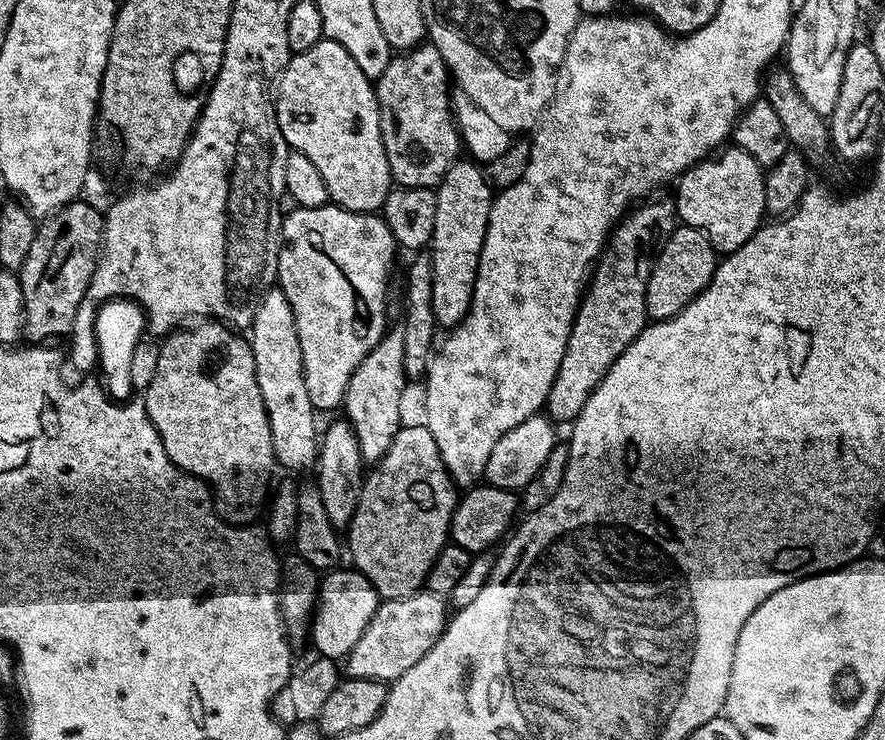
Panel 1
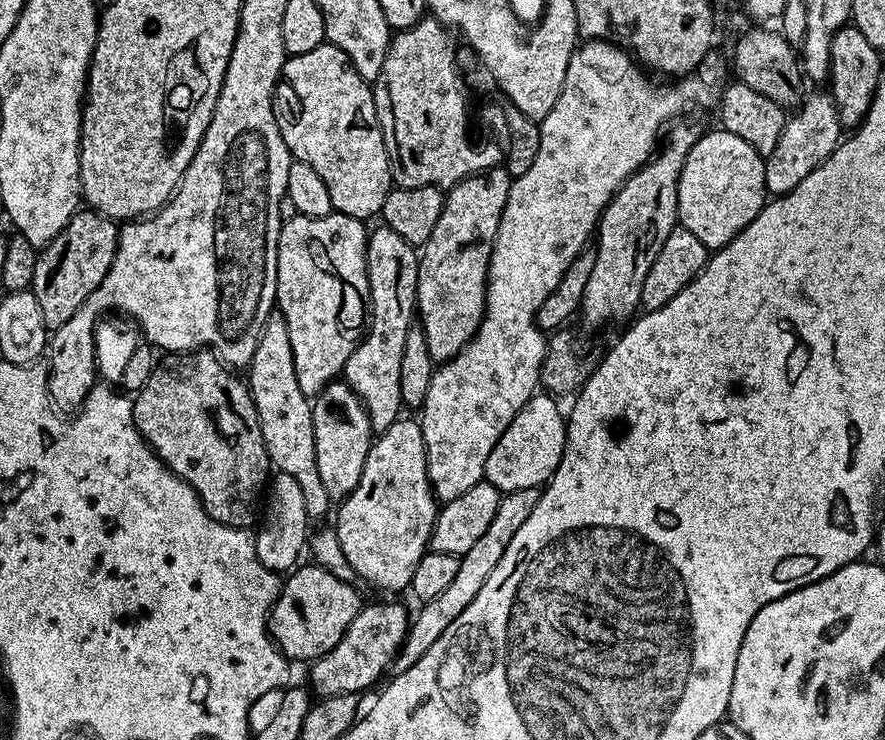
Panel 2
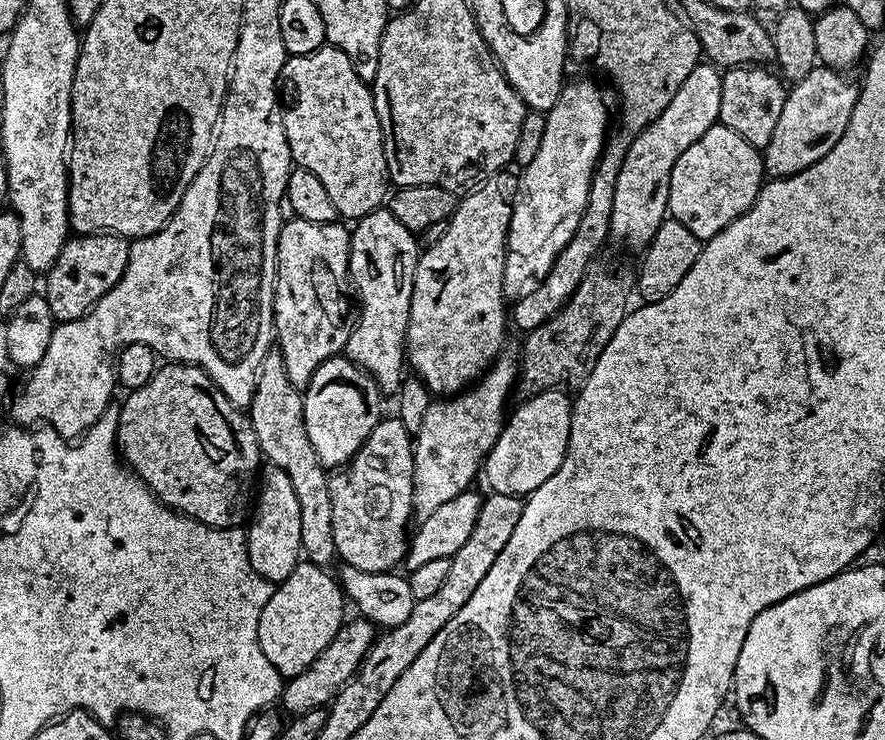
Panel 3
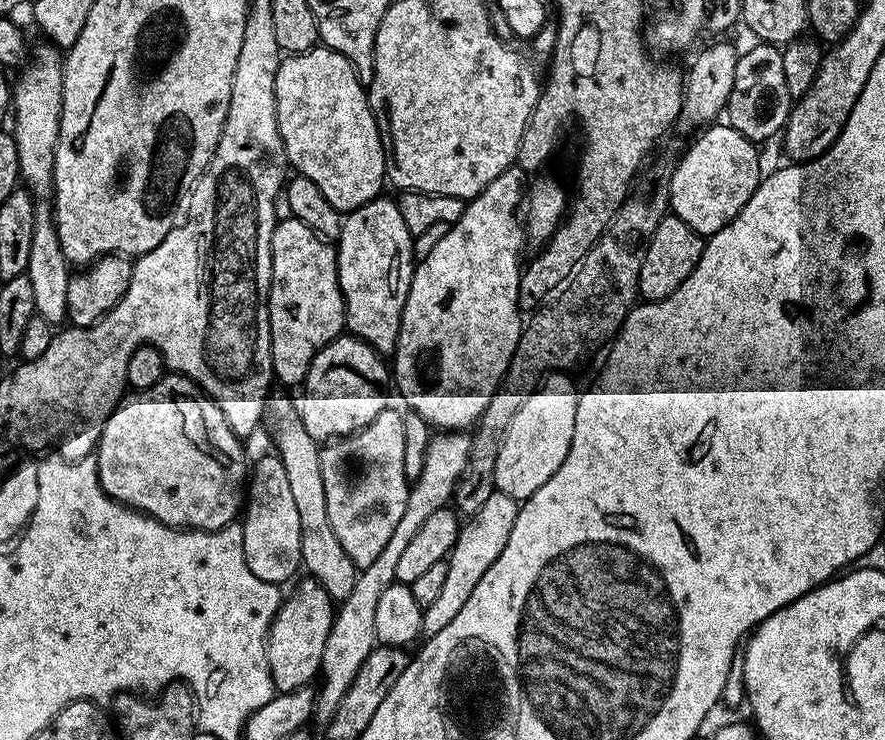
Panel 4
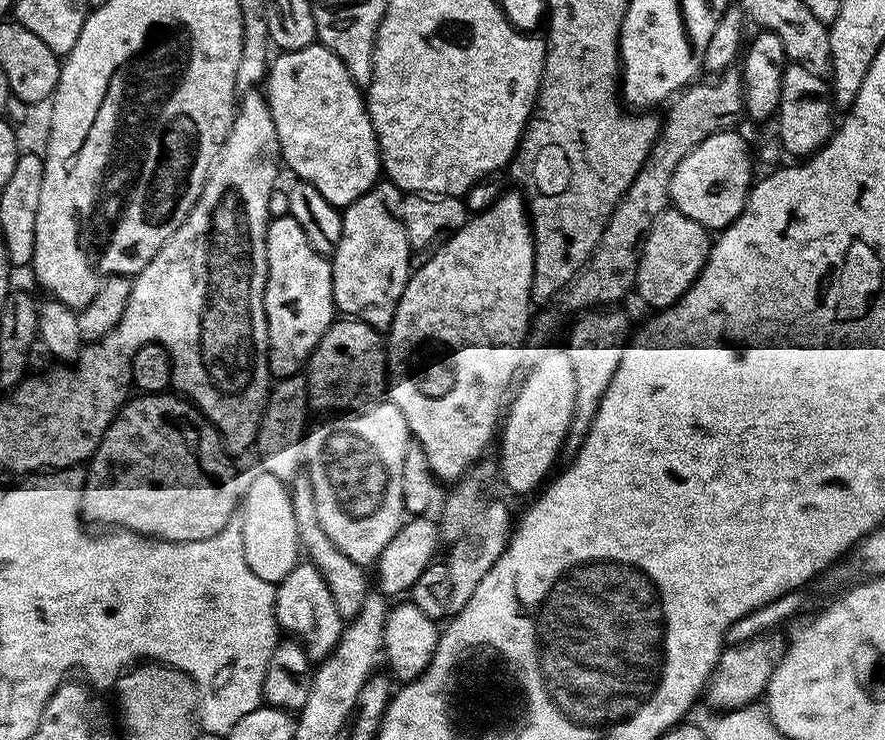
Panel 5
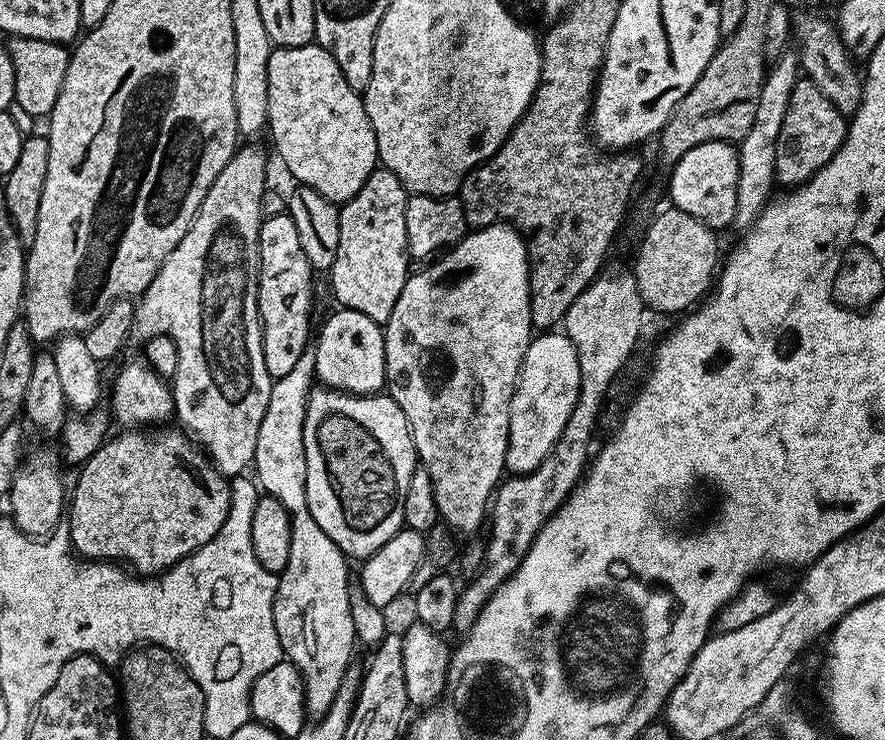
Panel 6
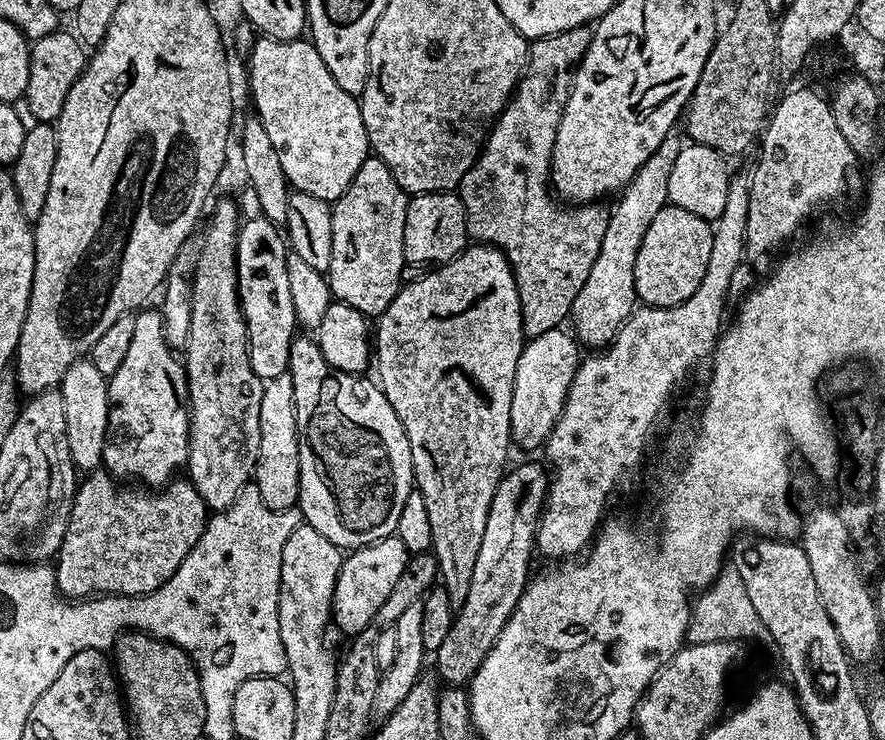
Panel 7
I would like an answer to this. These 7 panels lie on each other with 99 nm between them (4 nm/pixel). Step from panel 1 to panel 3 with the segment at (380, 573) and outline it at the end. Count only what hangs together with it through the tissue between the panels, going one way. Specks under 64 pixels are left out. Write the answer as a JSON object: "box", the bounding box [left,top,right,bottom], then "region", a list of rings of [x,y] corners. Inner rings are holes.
{"box":[329,418,414,572],"region":[[[398,418],[381,419],[378,426],[366,438],[362,450],[354,454],[347,466],[329,475],[330,503],[334,505],[334,546],[337,557],[343,563],[363,572],[391,572],[403,561],[410,539],[408,520],[413,519],[412,491],[414,490],[413,433],[402,426]]]}

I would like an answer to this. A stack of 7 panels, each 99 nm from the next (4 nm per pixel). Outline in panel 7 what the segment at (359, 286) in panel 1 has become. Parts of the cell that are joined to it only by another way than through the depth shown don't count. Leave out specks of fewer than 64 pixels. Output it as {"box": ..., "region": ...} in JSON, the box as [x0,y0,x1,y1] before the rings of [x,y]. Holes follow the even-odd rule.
{"box":[236,216,298,382],"region":[[[264,216],[244,220],[236,236],[236,273],[240,291],[240,309],[248,331],[248,353],[254,374],[265,382],[288,372],[292,341],[298,335],[294,298],[290,298],[288,258],[290,245],[285,233]]]}

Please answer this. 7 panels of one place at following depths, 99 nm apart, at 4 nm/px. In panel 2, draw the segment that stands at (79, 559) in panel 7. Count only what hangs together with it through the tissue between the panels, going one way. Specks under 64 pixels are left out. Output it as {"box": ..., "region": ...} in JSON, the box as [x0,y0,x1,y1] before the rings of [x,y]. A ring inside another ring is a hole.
{"box":[132,350,270,529],"region":[[[211,350],[165,355],[157,363],[154,374],[150,374],[150,382],[135,393],[132,417],[136,429],[160,461],[195,490],[210,518],[231,528],[251,529],[257,523],[258,509],[270,480],[270,461],[262,442],[258,410],[247,383],[236,376],[239,375],[223,364]]]}

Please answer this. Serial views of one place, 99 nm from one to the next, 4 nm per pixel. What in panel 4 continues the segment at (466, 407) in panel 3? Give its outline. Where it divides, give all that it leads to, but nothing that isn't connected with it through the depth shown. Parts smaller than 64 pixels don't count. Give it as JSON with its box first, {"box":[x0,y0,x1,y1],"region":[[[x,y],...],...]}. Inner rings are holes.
{"box":[314,430,472,721],"region":[[[444,430],[433,435],[430,446],[426,446],[426,463],[422,466],[422,474],[408,489],[406,510],[398,521],[398,526],[394,526],[394,534],[390,534],[390,542],[386,542],[382,554],[378,554],[378,558],[370,562],[370,566],[359,569],[350,598],[339,601],[332,617],[330,634],[326,638],[326,650],[322,650],[320,663],[322,679],[318,684],[314,713],[317,721],[331,720],[342,698],[346,698],[346,690],[350,690],[350,682],[354,682],[358,670],[362,670],[362,664],[366,662],[366,658],[370,658],[370,654],[378,646],[374,630],[374,610],[378,610],[378,598],[382,598],[382,590],[386,590],[386,586],[397,583],[396,571],[400,555],[405,552],[414,534],[418,534],[422,522],[426,522],[426,518],[430,518],[434,510],[445,507],[451,501],[452,491],[456,489],[458,478],[462,478],[462,470],[466,470],[471,445],[472,437],[464,430]]]}

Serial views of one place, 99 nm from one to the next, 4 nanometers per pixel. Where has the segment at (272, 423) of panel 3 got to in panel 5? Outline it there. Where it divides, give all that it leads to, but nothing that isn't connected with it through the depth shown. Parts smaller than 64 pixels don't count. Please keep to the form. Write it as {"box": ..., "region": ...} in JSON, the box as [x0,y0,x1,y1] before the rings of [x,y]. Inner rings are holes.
{"box":[290,474,370,622],"region":[[[299,474],[290,483],[291,495],[294,506],[295,525],[300,539],[300,548],[303,555],[316,567],[326,578],[326,586],[330,586],[330,594],[334,597],[334,606],[338,609],[338,614],[347,622],[360,613],[362,602],[366,602],[370,591],[370,576],[366,573],[365,565],[354,562],[354,558],[346,558],[334,542],[330,542],[330,537],[326,530],[322,530],[322,522],[318,522],[318,506],[314,502],[314,490],[307,475]]]}

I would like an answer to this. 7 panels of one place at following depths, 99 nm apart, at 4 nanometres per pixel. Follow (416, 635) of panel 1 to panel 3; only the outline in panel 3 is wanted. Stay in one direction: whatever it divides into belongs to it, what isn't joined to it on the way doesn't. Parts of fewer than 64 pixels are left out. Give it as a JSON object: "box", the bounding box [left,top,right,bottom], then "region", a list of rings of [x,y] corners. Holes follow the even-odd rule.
{"box":[282,618,378,716],"region":[[[363,618],[355,619],[349,619],[342,625],[334,642],[330,642],[330,646],[326,646],[326,650],[322,650],[322,654],[318,654],[318,658],[314,658],[314,662],[310,662],[310,666],[302,670],[302,674],[291,677],[283,685],[282,708],[285,713],[301,716],[306,714],[306,710],[331,705],[341,688],[346,686],[346,682],[352,680],[353,674],[360,669],[360,664],[372,649],[378,635],[377,629],[370,621]]]}

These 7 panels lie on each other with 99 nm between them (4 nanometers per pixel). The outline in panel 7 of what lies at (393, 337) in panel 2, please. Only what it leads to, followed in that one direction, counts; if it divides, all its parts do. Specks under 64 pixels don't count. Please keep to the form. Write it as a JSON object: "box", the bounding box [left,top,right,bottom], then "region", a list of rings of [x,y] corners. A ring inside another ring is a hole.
{"box":[326,154,410,318],"region":[[[374,154],[358,166],[354,182],[332,204],[334,250],[326,273],[328,288],[339,303],[354,306],[369,318],[378,318],[400,293],[400,275],[406,269],[402,238],[410,196],[390,174],[390,166]]]}

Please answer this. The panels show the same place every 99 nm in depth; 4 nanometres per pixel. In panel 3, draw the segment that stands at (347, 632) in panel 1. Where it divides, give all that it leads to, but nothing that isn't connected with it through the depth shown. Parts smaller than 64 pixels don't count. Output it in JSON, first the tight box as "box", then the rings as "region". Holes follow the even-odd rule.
{"box":[258,562,346,678],"region":[[[299,562],[284,581],[273,587],[270,602],[262,606],[262,614],[258,618],[258,646],[262,646],[262,654],[266,654],[266,662],[270,662],[270,666],[274,666],[274,670],[278,670],[281,677],[291,678],[302,674],[302,670],[306,670],[306,666],[310,666],[310,662],[314,662],[314,658],[318,658],[318,654],[322,654],[322,650],[326,650],[326,646],[334,642],[338,630],[346,622],[345,594],[337,577],[328,571],[327,567],[319,564]]]}

